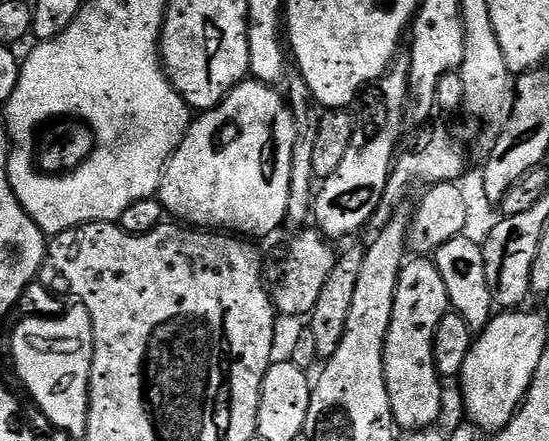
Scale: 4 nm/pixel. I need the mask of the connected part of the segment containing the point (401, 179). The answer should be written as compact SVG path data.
M441 130L438 134L433 134L425 143L422 144L418 150L409 150L406 154L398 153L395 161L389 171L389 179L387 180L387 188L383 192L381 197L381 203L379 208L373 214L373 220L371 223L374 231L381 230L383 227L393 219L393 214L398 210L400 206L406 205L409 193L416 188L417 182L422 182L422 187L428 188L430 186L438 186L441 182L455 182L460 183L461 177L465 174L465 146L452 134L449 130Z

